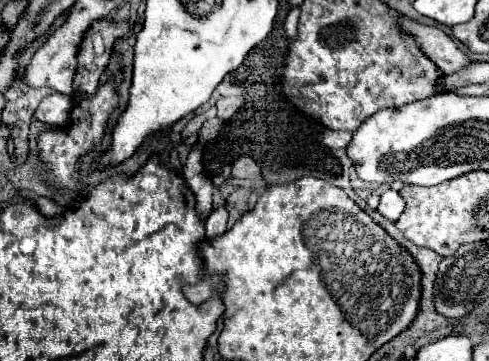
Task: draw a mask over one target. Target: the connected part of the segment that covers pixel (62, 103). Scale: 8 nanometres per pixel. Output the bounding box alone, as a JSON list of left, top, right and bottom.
[34,92,72,126]

